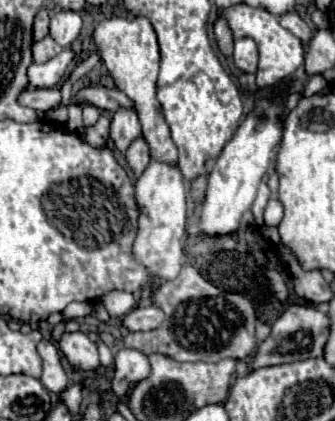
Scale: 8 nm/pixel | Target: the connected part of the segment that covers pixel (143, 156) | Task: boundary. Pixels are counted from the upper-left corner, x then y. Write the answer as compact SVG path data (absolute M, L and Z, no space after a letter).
M142 136L136 138L130 144L130 148L126 150L126 162L128 162L130 170L134 172L134 176L140 176L146 170L148 162L150 162L150 152L148 152L148 146Z

